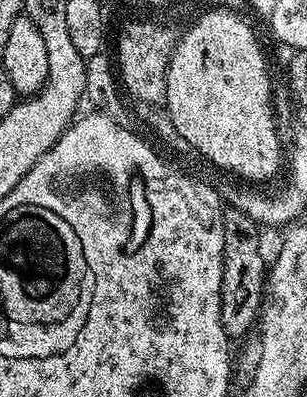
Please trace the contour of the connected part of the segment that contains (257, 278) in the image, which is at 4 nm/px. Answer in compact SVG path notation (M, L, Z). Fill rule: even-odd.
M234 208L224 209L223 271L221 272L221 324L228 339L243 338L256 327L259 312L265 301L265 262L263 242L259 239L260 223Z

